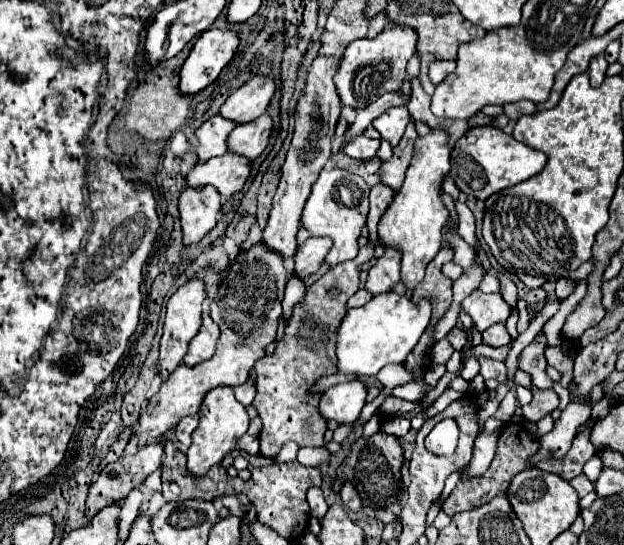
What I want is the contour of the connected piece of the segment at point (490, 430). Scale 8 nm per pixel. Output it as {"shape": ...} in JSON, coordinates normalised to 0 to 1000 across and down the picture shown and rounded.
{"shape":[[[784,769],[777,776],[777,787],[771,791],[771,798],[761,806],[761,820],[758,820],[758,842],[752,850],[752,861],[739,872],[739,879],[748,879],[748,875],[768,875],[774,872],[787,846],[790,846],[790,835],[793,835],[793,817],[796,817],[796,802],[800,802],[800,787],[803,787],[803,772],[796,769]]]}

